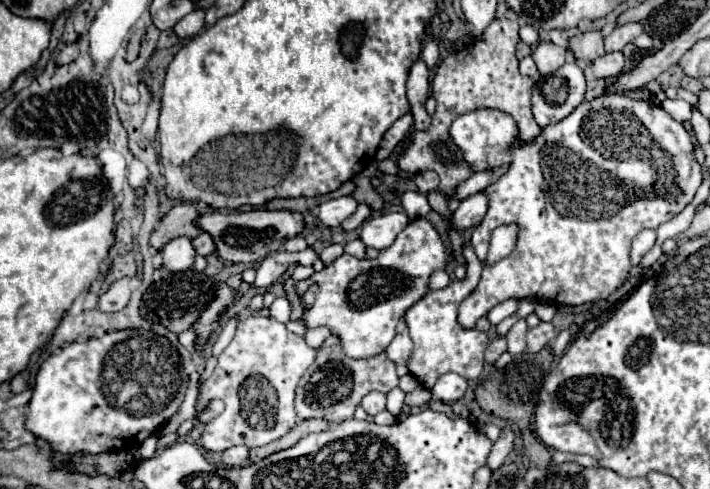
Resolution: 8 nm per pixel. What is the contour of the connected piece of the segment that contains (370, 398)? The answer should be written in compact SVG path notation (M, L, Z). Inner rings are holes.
M368 392L368 394L362 398L360 406L362 406L370 416L374 416L374 414L378 414L378 412L382 412L382 410L386 408L386 396L384 396L382 392Z

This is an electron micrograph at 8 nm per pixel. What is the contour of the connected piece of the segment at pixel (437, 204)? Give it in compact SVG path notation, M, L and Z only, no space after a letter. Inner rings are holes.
M434 190L432 194L428 194L428 204L430 204L430 208L434 210L434 212L438 212L442 218L450 218L452 216L452 212L448 210L448 198L442 194L442 192L438 192L438 190Z

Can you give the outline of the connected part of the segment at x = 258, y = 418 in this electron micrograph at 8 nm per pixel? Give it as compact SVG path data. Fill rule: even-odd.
M250 316L240 320L236 336L218 356L218 364L200 392L200 408L212 398L222 398L226 404L224 412L204 426L200 444L214 452L224 452L238 444L254 448L270 444L290 432L296 426L294 390L314 360L316 348L308 346L304 336L290 332L274 318Z

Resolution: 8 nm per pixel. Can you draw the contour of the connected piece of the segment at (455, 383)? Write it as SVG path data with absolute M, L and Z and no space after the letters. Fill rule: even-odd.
M450 372L450 374L444 374L436 380L430 394L434 400L440 400L444 404L452 404L464 396L466 388L468 388L468 382L462 376Z

